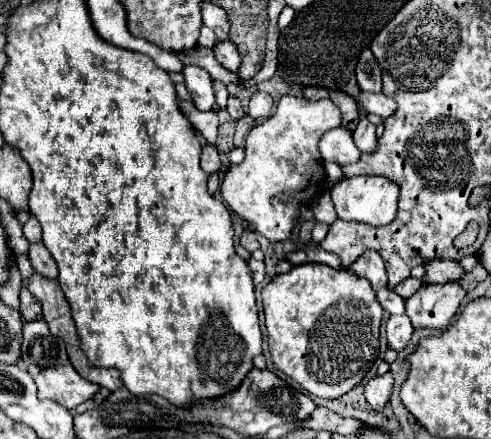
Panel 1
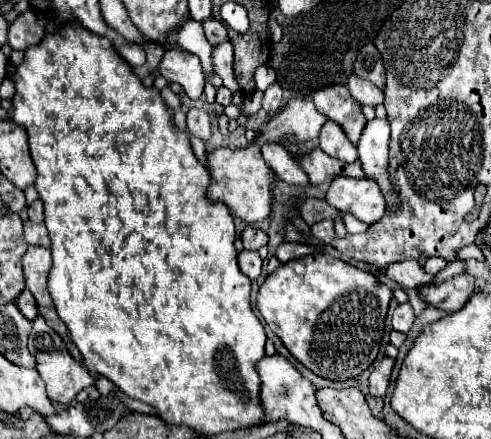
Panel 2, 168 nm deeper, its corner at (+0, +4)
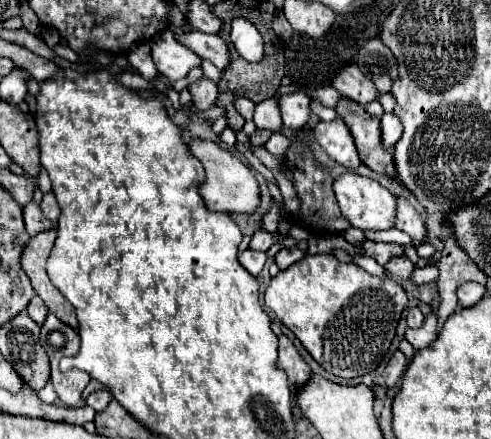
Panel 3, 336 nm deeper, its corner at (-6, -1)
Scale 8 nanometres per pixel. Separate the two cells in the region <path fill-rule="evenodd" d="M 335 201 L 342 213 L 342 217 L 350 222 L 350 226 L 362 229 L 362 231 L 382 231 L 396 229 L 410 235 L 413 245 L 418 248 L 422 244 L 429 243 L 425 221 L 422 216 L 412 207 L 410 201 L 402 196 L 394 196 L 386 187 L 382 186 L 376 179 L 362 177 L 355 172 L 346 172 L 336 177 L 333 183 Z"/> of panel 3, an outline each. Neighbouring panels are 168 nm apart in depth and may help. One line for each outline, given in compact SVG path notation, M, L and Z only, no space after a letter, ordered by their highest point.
M346 172L336 177L333 183L335 201L342 217L350 222L350 226L362 231L382 231L395 227L397 216L397 199L386 187L376 179L362 177L355 172Z
M396 196L397 199L397 216L395 217L395 227L410 235L413 245L418 248L422 244L429 243L425 221L422 216L412 207L410 201L402 196Z

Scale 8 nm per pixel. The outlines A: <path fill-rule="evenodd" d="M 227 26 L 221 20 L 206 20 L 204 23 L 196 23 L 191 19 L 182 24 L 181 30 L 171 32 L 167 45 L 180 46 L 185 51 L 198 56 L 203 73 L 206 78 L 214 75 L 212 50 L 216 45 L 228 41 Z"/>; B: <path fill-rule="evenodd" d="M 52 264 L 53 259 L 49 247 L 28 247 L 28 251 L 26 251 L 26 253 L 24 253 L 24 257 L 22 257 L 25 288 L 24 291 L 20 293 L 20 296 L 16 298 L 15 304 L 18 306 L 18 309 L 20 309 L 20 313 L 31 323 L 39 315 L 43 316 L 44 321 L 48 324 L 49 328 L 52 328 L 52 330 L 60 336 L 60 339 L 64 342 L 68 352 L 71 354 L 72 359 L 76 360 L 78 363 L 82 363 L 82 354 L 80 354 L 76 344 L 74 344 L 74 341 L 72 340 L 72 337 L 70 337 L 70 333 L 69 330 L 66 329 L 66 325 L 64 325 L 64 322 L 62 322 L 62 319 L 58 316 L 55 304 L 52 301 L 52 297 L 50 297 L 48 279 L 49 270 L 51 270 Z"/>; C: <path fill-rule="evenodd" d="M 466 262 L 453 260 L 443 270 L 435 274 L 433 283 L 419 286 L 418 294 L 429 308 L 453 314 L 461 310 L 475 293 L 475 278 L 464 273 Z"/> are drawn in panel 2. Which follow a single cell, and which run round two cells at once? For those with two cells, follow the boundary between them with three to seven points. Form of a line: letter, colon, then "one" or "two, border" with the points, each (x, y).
A: two, border (202, 23), (206, 40), (213, 46)
B: two, border (25, 286), (33, 296), (39, 314)
C: two, border (463, 273), (448, 277), (433, 283)

